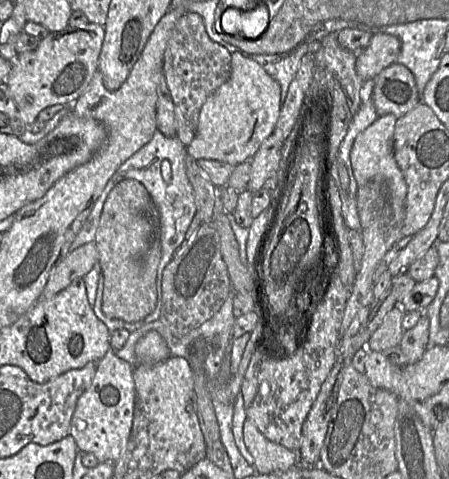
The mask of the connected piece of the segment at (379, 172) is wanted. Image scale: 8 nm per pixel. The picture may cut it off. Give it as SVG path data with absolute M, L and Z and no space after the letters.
M393 114L378 116L378 118L354 140L350 161L358 186L368 181L384 181L387 188L387 198L394 211L403 211L407 195L407 184L395 160L393 153L393 137L398 118Z

